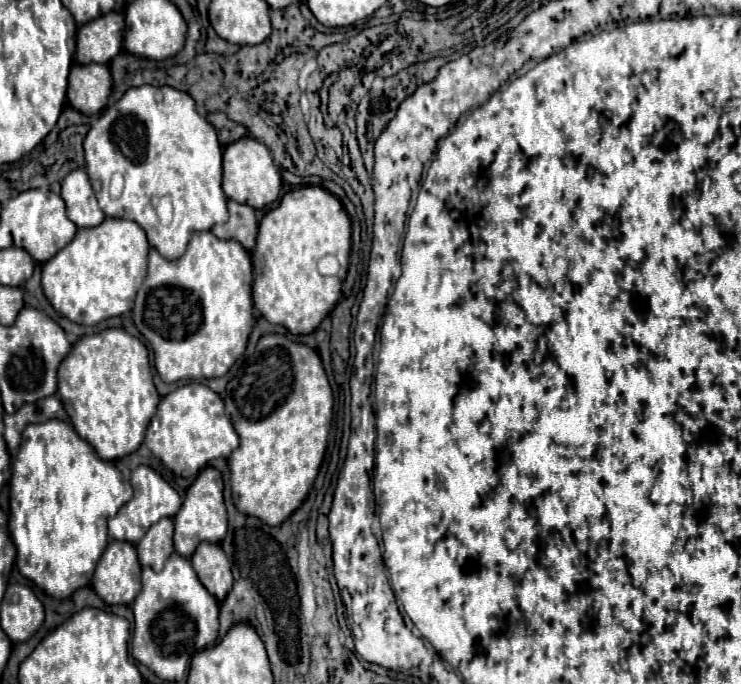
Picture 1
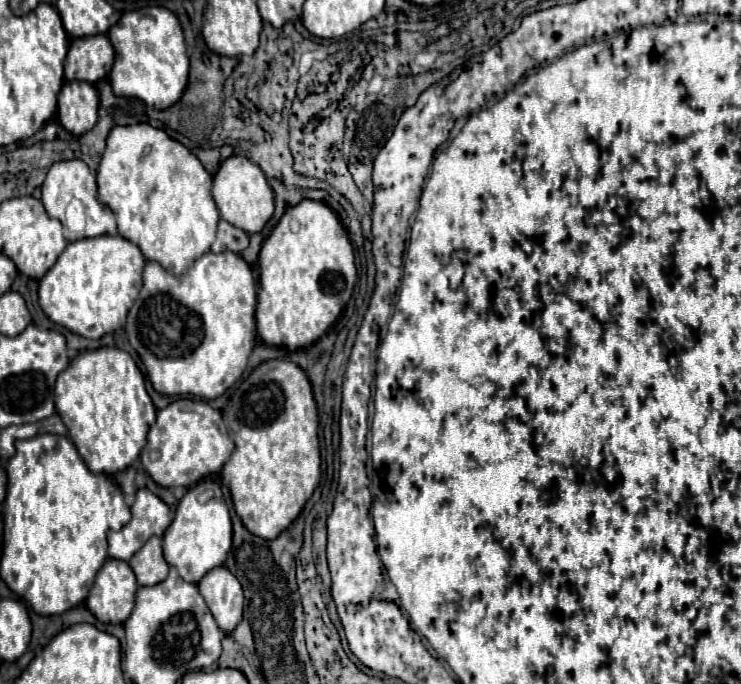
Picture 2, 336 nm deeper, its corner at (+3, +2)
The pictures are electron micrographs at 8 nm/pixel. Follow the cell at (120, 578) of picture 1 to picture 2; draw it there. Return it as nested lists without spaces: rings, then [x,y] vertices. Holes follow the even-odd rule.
[[[110,558],[100,568],[86,606],[104,624],[124,624],[128,614],[132,614],[136,590],[138,584],[130,566]]]

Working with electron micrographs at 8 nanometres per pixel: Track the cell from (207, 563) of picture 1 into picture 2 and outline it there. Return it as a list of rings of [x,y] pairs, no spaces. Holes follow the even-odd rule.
[[[218,566],[198,582],[198,588],[218,628],[224,634],[234,632],[234,628],[242,620],[244,610],[244,592],[240,582],[230,574],[226,566]]]

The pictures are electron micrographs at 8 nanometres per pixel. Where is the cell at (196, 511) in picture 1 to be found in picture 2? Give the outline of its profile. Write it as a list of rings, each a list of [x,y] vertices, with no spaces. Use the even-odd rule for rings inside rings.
[[[202,480],[184,494],[162,542],[166,562],[178,568],[184,582],[190,584],[198,584],[206,572],[226,562],[226,556],[232,549],[232,521],[220,486],[216,482]]]

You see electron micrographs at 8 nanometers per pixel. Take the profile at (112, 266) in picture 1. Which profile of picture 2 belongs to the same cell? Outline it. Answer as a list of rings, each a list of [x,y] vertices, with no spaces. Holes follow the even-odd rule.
[[[96,236],[70,242],[52,270],[40,280],[38,302],[44,314],[58,326],[90,340],[124,326],[126,314],[142,288],[146,258],[140,248],[120,236]]]

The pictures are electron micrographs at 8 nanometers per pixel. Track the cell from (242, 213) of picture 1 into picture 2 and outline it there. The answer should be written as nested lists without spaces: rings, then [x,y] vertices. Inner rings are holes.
[[[226,220],[218,222],[218,232],[216,232],[216,240],[212,244],[212,252],[242,252],[244,248],[248,248],[248,234],[242,232],[240,228],[234,228],[232,224],[228,224]]]

